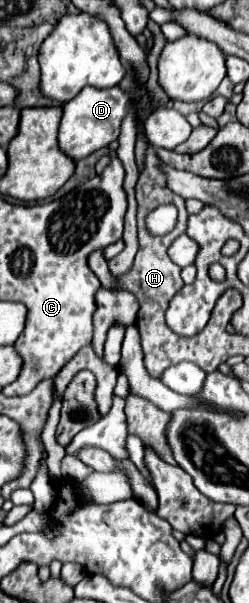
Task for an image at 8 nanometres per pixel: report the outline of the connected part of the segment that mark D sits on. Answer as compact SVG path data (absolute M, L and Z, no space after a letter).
M86 86L84 92L80 92L80 96L72 98L64 106L64 116L62 116L60 132L58 132L60 150L64 154L68 154L70 160L78 162L78 160L90 156L92 152L114 142L120 134L120 124L122 124L122 118L126 116L128 102L130 102L130 98L126 92L122 92L120 86L106 88L106 90Z

